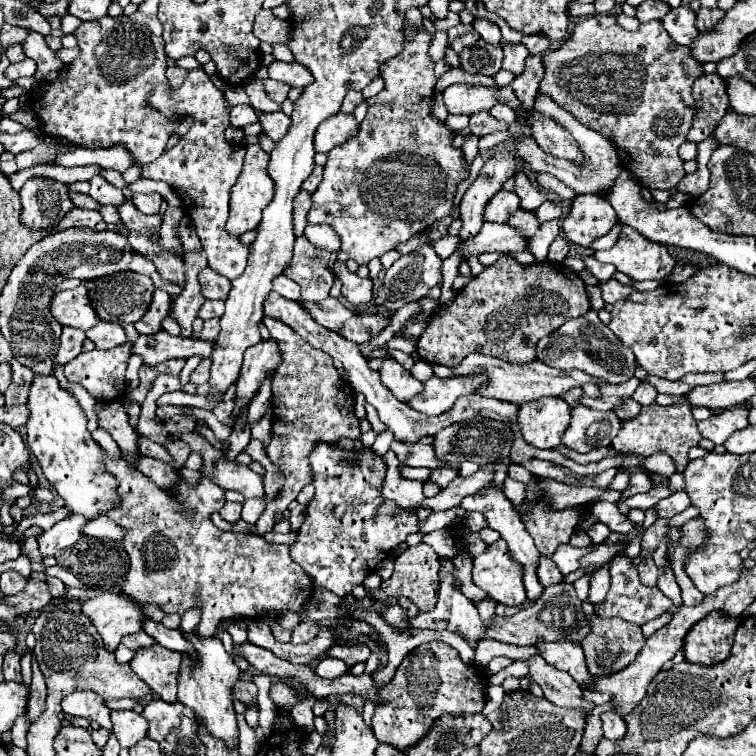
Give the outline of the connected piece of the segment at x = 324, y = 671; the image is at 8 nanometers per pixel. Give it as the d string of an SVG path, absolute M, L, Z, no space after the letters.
M324 658L320 664L318 664L318 668L316 668L316 672L322 676L322 678L338 678L338 676L342 676L342 674L346 674L348 672L348 666L342 662L342 660L336 660L336 658Z

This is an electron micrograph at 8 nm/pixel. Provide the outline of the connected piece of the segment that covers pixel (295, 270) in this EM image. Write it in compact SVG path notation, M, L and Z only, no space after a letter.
M306 236L296 238L294 258L284 274L300 284L302 300L320 302L328 298L334 274L330 272L330 252L316 248Z

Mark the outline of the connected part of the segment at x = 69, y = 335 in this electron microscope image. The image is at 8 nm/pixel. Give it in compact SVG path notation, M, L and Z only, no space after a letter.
M62 328L62 336L60 336L60 348L58 354L54 358L54 366L58 364L66 364L70 360L74 360L80 352L82 352L82 342L84 342L86 334L82 330L74 330L74 328Z

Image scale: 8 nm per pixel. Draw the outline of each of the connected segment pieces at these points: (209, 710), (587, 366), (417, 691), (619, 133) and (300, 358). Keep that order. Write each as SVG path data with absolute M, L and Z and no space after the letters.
M198 608L186 610L186 614L182 614L182 620L180 620L180 630L184 632L184 638L192 642L196 658L186 656L186 652L182 654L182 668L178 672L178 700L184 706L192 708L204 720L212 736L224 740L228 748L234 748L238 744L238 724L236 724L236 712L232 706L232 684L236 682L240 670L234 664L232 656L224 650L220 638L216 636L202 638L196 634L198 622L200 622Z
M590 308L590 312L586 312L584 316L562 324L558 332L552 332L550 336L542 338L538 342L536 352L538 352L538 360L542 360L544 364L550 364L552 368L582 370L588 376L600 378L608 384L622 384L630 380L634 376L634 370L638 368L634 352L630 352L630 348L626 348L610 332L610 328L598 320L598 314L594 308Z
M444 646L446 656L440 660L438 652L434 654L408 654L404 658L404 662L398 666L394 678L390 680L390 684L386 684L380 690L380 698L384 700L382 706L376 708L374 718L372 718L372 728L374 728L374 736L378 738L380 744L390 744L398 750L406 750L410 746L414 746L434 724L434 720L438 720L444 714L452 714L452 716L460 716L460 714L478 714L484 708L484 688L486 682L482 678L482 672L476 670L474 666L464 664L458 658L458 652L450 646Z
M596 16L582 20L570 40L558 50L550 50L542 56L544 78L540 92L550 96L560 108L566 108L580 124L608 136L614 144L626 170L634 172L640 184L648 190L670 190L684 178L684 162L678 156L678 146L686 140L696 112L692 98L692 84L702 74L698 64L686 46L674 44L660 20L646 22L646 30L628 32L616 24L616 16Z
M264 316L264 326L268 328L268 332L272 334L272 338L280 344L280 352L282 352L282 364L278 366L274 378L272 378L272 420L274 420L274 428L272 428L272 442L268 446L268 458L272 460L274 466L280 468L280 472L286 478L286 484L282 488L282 492L278 494L276 500L268 502L264 514L260 516L260 520L256 522L256 532L262 536L266 532L270 532L274 528L274 514L278 512L286 512L288 504L292 500L296 500L298 492L306 486L312 484L312 474L310 472L310 462L308 456L314 450L314 444L318 442L328 442L328 444L336 444L340 440L358 440L360 438L360 422L354 414L354 390L350 388L348 382L342 380L340 372L334 366L334 360L330 356L326 356L326 352L312 348L310 344L306 344L306 340L302 340L302 336L298 336L290 326L282 324L280 320L274 320L270 316Z

